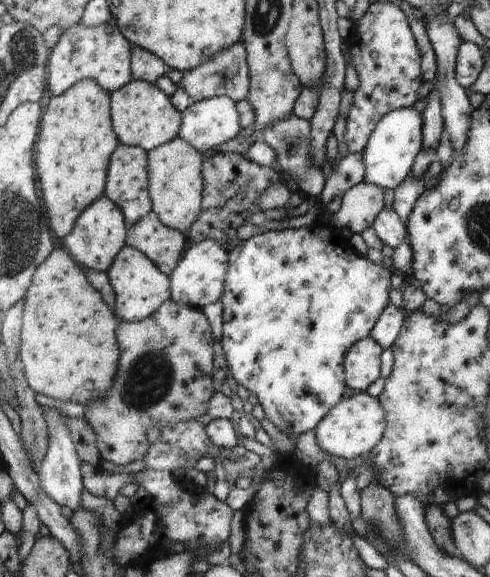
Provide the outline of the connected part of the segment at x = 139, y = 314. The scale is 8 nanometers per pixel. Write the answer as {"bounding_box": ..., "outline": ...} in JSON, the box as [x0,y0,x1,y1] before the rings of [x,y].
{"bounding_box":[107,246,172,322],"outline":[[[131,246],[123,247],[115,256],[107,273],[111,287],[115,293],[115,313],[124,322],[138,322],[153,316],[167,300],[172,299],[170,293],[170,277],[161,273],[155,264],[143,255],[142,250]]]}

